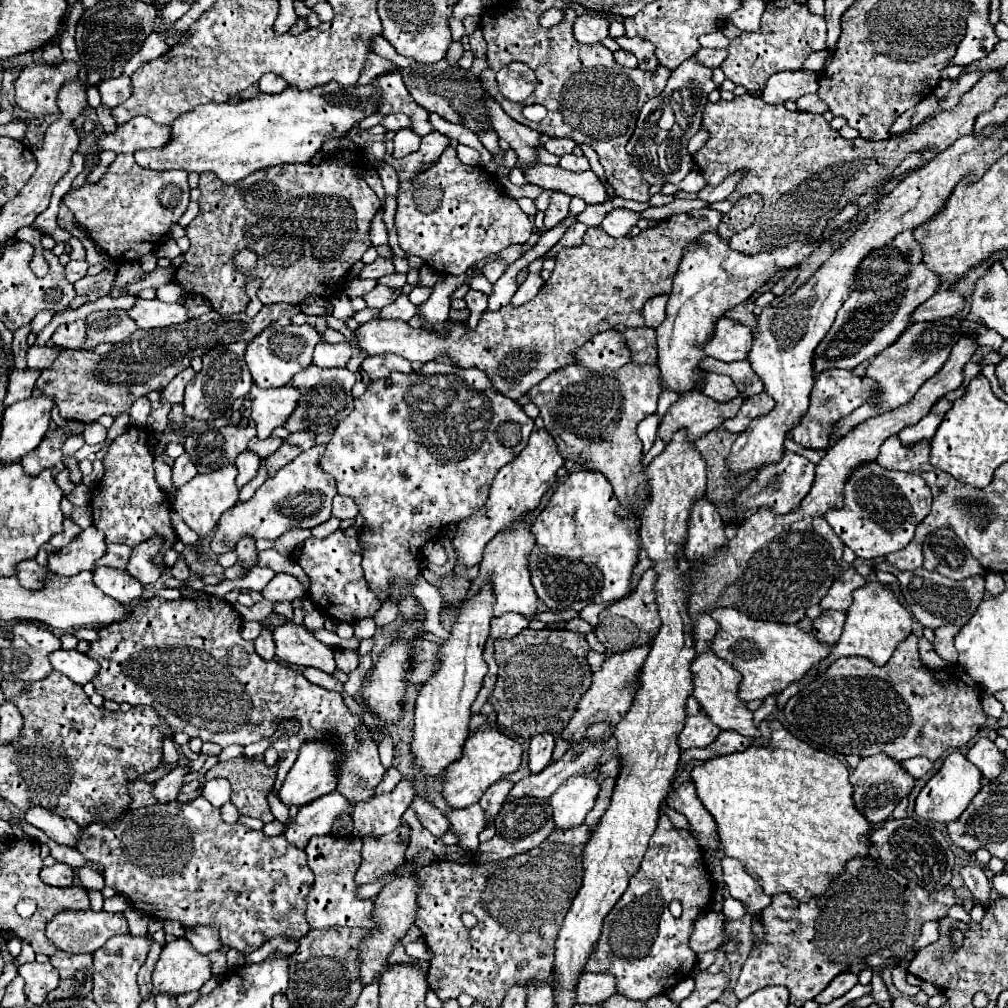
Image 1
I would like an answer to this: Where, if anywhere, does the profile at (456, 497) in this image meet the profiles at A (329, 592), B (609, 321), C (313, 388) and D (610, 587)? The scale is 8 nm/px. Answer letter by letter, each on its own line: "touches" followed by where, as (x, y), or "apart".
A: touches (363, 573)
B: touches (489, 380)
C: touches (345, 417)
D: apart

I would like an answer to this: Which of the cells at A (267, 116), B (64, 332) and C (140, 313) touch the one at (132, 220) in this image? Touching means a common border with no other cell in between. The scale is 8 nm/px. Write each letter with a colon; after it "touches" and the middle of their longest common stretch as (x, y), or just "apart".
A: touches (155, 169)
B: apart
C: apart

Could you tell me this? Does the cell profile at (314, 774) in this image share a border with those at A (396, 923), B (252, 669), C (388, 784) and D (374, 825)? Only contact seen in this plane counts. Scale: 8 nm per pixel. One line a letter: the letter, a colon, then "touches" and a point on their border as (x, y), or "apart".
A: apart
B: touches (332, 747)
C: apart
D: apart

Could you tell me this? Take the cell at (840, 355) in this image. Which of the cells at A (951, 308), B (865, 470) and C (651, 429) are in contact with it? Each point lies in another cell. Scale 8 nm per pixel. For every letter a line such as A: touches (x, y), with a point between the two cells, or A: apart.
A: touches (921, 303)
B: apart
C: apart

